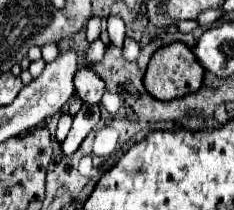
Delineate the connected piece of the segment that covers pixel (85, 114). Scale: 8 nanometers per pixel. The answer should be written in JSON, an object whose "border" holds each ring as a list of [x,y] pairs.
{"border":[[[82,105],[80,111],[76,113],[72,127],[68,131],[68,137],[60,143],[62,145],[62,153],[64,155],[72,155],[80,143],[84,141],[84,137],[92,131],[92,127],[100,121],[100,107],[98,105]]]}

